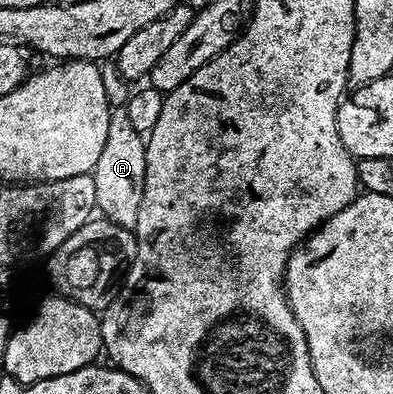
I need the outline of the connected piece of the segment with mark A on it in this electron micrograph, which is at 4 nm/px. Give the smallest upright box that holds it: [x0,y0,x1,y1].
[91,108,146,230]

